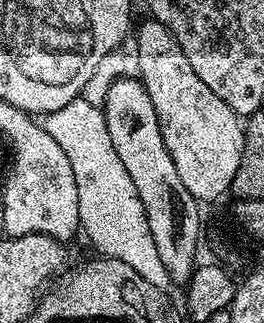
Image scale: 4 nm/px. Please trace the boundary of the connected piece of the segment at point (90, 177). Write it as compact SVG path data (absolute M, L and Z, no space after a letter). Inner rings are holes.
M81 97L62 105L62 109L49 111L43 116L42 125L46 133L58 141L62 153L70 160L70 169L74 169L82 235L100 250L97 252L101 256L126 261L126 265L130 265L134 273L146 277L150 285L167 288L170 280L166 265L158 255L142 197L138 197L138 189L134 189L134 181L130 181L130 173L126 173L126 165L122 165L122 157L118 157L114 141L110 141L103 110Z

